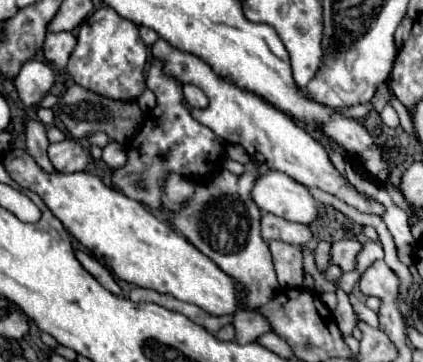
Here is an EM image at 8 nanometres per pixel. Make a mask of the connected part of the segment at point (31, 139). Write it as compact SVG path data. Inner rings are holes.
M23 119L25 121L25 137L27 137L27 153L35 159L35 163L45 171L45 173L55 173L55 167L51 165L51 161L47 159L47 129L41 121L31 121L31 119Z

